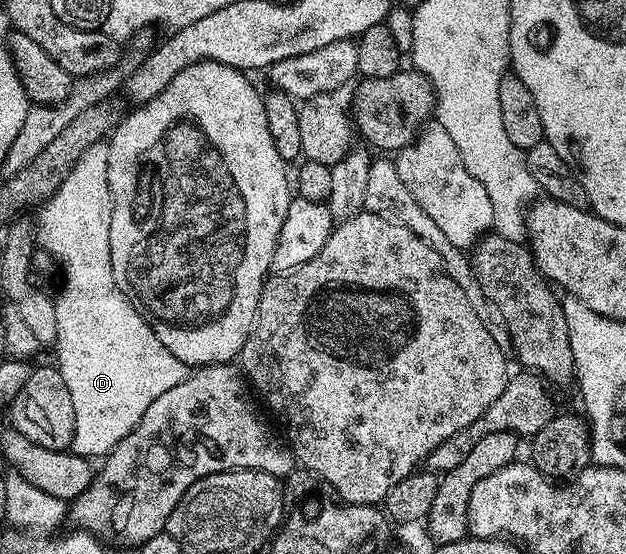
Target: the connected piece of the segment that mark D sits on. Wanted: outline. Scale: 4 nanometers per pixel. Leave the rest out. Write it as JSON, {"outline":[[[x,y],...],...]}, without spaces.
{"outline":[[[101,141],[90,145],[86,153],[83,153],[82,157],[78,158],[77,164],[70,170],[69,176],[62,181],[61,187],[47,199],[47,202],[39,208],[38,212],[40,212],[38,235],[41,240],[44,238],[44,243],[42,243],[43,250],[50,252],[54,256],[59,270],[62,272],[62,283],[64,279],[64,288],[61,289],[60,295],[57,294],[55,296],[57,339],[54,344],[54,351],[56,351],[56,360],[54,360],[54,363],[62,373],[62,381],[66,381],[66,389],[70,389],[70,401],[74,401],[74,437],[72,438],[70,450],[73,455],[82,455],[85,457],[97,457],[96,455],[100,455],[99,457],[107,457],[140,424],[142,421],[142,413],[146,413],[146,409],[150,409],[150,405],[154,405],[154,401],[158,401],[158,397],[162,397],[162,393],[166,393],[166,389],[174,389],[174,385],[182,382],[190,373],[190,368],[187,363],[178,361],[178,357],[174,357],[174,353],[170,353],[170,349],[166,349],[166,345],[162,345],[162,341],[158,341],[154,329],[138,310],[137,304],[133,303],[128,296],[120,292],[118,285],[114,281],[114,273],[110,265],[112,194],[110,193],[110,185],[108,184],[107,142]]]}

